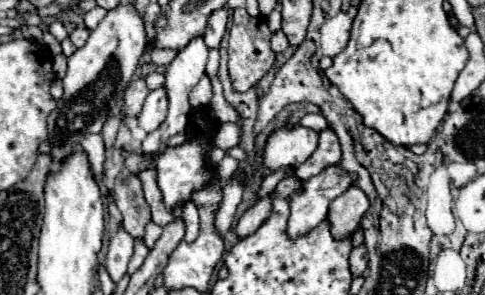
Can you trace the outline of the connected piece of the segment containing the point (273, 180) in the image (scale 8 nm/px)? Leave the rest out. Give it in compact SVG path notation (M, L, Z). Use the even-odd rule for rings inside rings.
M276 169L274 173L270 173L270 175L262 181L258 195L260 195L260 197L266 197L270 191L274 191L274 187L276 187L282 179L292 177L292 175L294 175L294 169Z

